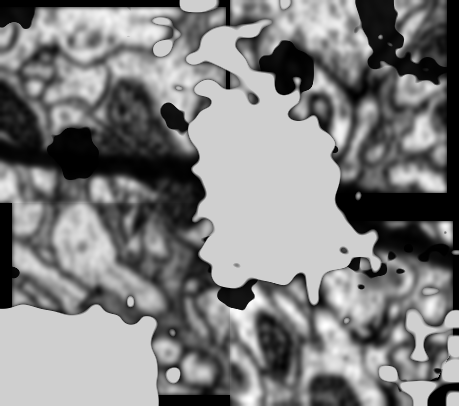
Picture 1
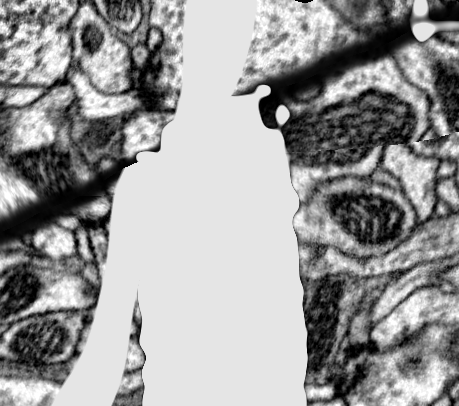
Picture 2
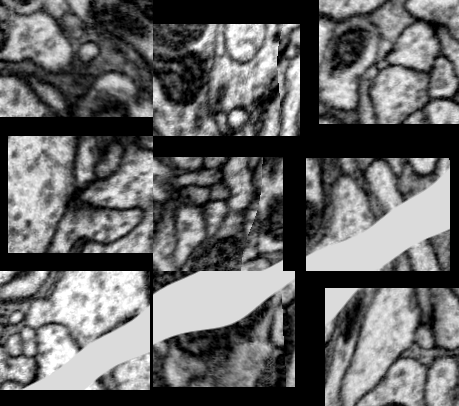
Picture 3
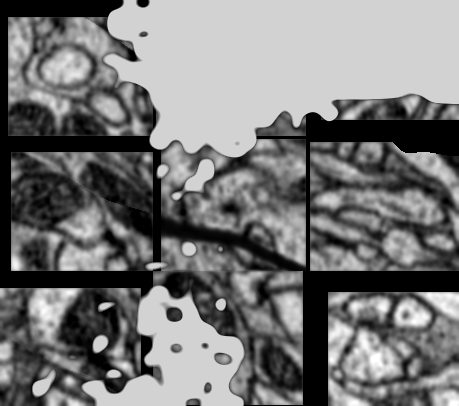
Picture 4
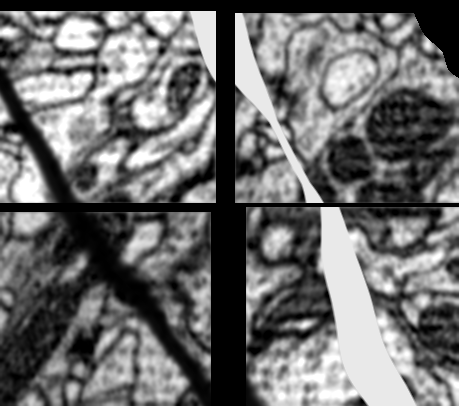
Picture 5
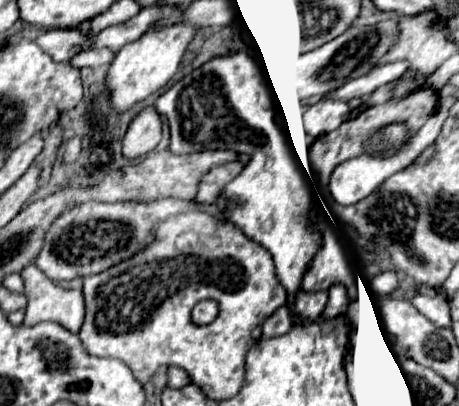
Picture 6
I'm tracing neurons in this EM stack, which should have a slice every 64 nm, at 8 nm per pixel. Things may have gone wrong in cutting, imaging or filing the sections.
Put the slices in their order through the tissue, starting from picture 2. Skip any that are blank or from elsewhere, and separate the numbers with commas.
2, 6, 1, 4, 3, 5

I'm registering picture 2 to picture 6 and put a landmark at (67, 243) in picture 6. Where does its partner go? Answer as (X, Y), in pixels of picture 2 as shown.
(378, 219)

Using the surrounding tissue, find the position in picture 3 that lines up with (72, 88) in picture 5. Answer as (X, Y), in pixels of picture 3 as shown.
(377, 184)

